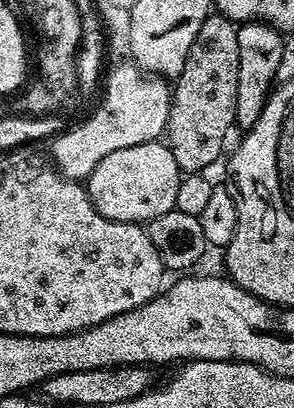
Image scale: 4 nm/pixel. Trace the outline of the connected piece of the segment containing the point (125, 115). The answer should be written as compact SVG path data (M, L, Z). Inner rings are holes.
M118 65L104 77L104 92L98 110L87 121L63 128L49 142L48 156L55 169L67 181L85 182L96 171L96 163L112 151L157 141L165 134L172 89L163 78L142 72L137 65ZM106 89L106 94L105 93Z

